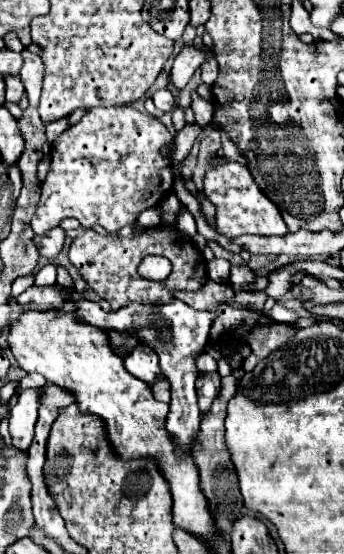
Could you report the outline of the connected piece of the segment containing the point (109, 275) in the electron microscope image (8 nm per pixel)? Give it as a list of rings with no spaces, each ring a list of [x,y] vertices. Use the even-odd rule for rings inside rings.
[[[154,226],[146,228],[140,234],[132,234],[132,238],[116,236],[116,234],[96,234],[92,229],[86,230],[82,235],[74,238],[69,250],[70,262],[78,268],[80,276],[88,282],[88,286],[104,298],[112,310],[120,310],[130,302],[140,304],[156,304],[156,302],[172,302],[174,290],[198,290],[206,280],[206,260],[192,242],[190,236],[176,228],[168,226]],[[148,254],[166,256],[172,262],[172,274],[164,282],[152,282],[142,278],[136,268]]]

